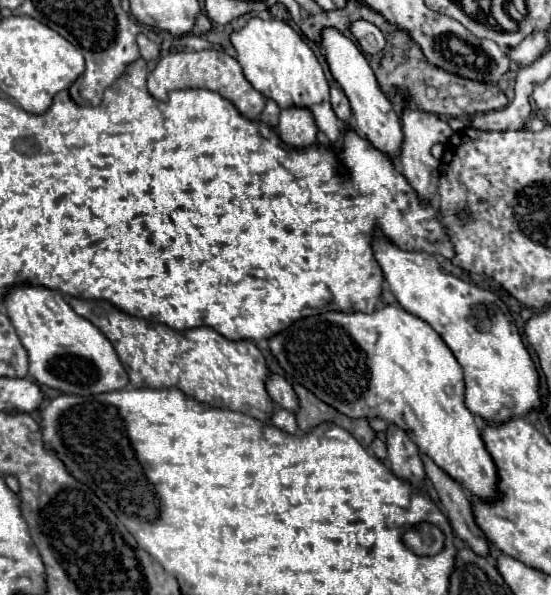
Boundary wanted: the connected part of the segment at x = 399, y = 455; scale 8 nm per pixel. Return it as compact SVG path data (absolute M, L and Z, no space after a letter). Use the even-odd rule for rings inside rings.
M389 426L385 432L385 444L387 444L387 460L391 470L399 476L409 480L411 484L423 482L423 462L419 456L417 444L407 436L405 430L397 426Z

